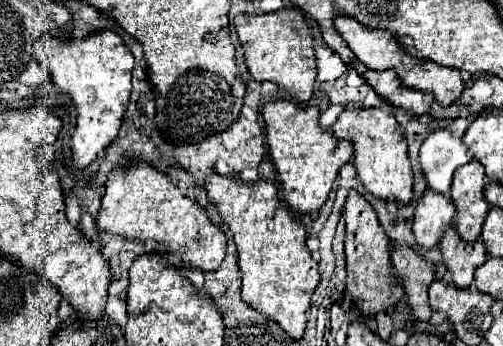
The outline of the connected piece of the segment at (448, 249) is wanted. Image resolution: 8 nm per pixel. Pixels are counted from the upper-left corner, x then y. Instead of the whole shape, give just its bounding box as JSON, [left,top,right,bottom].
[439,227,487,289]

